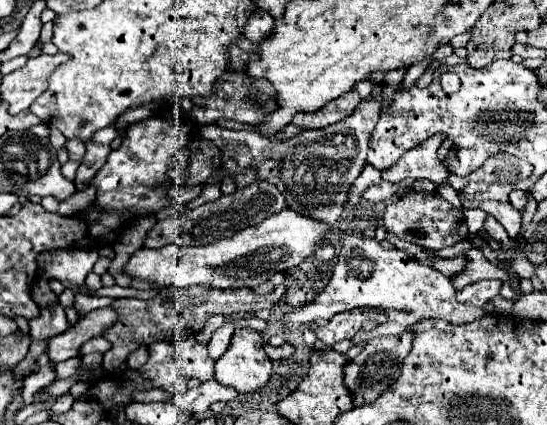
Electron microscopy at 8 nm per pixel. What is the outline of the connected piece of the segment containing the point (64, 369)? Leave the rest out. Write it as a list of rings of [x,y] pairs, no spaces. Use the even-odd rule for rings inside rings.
[[[68,359],[68,361],[62,361],[62,363],[56,365],[56,377],[66,379],[66,377],[74,375],[78,369],[80,369],[80,359]]]

